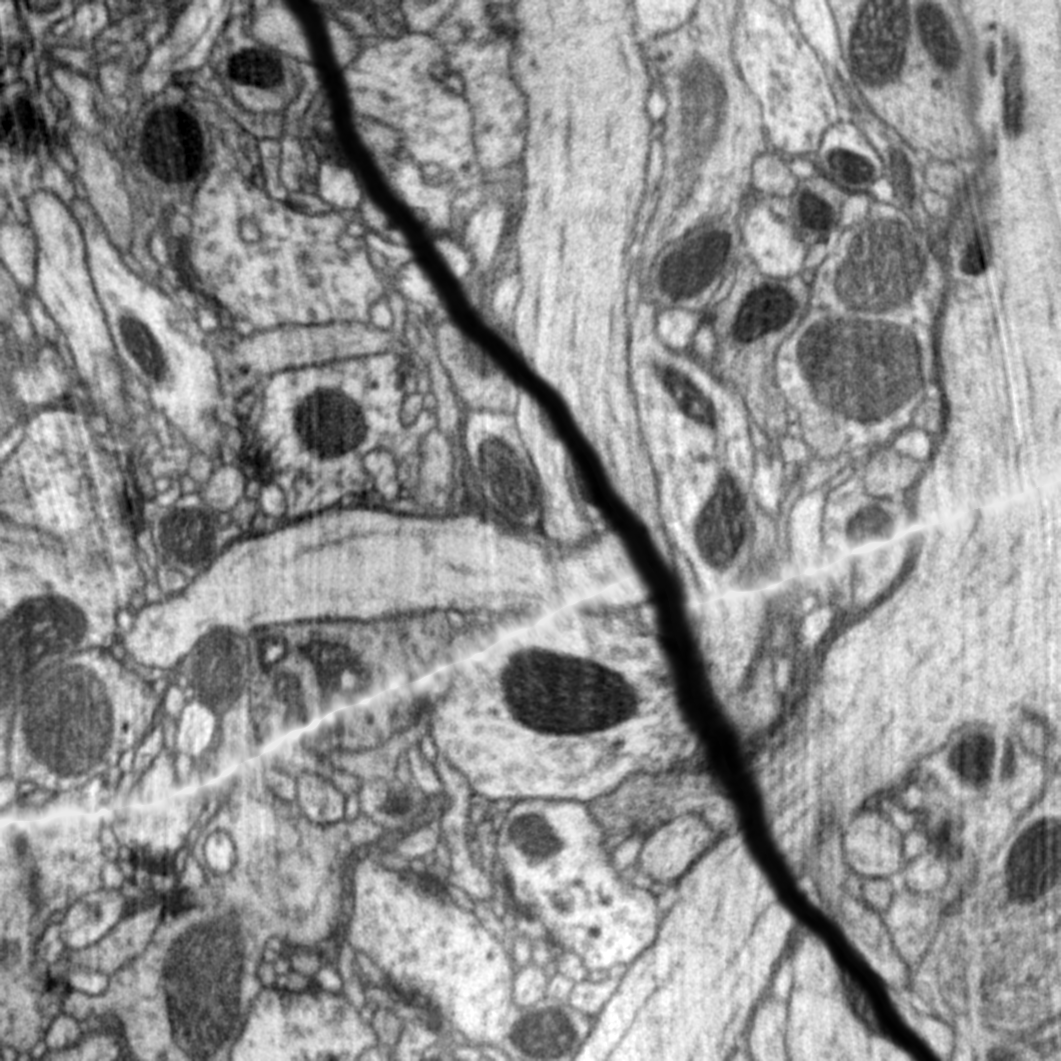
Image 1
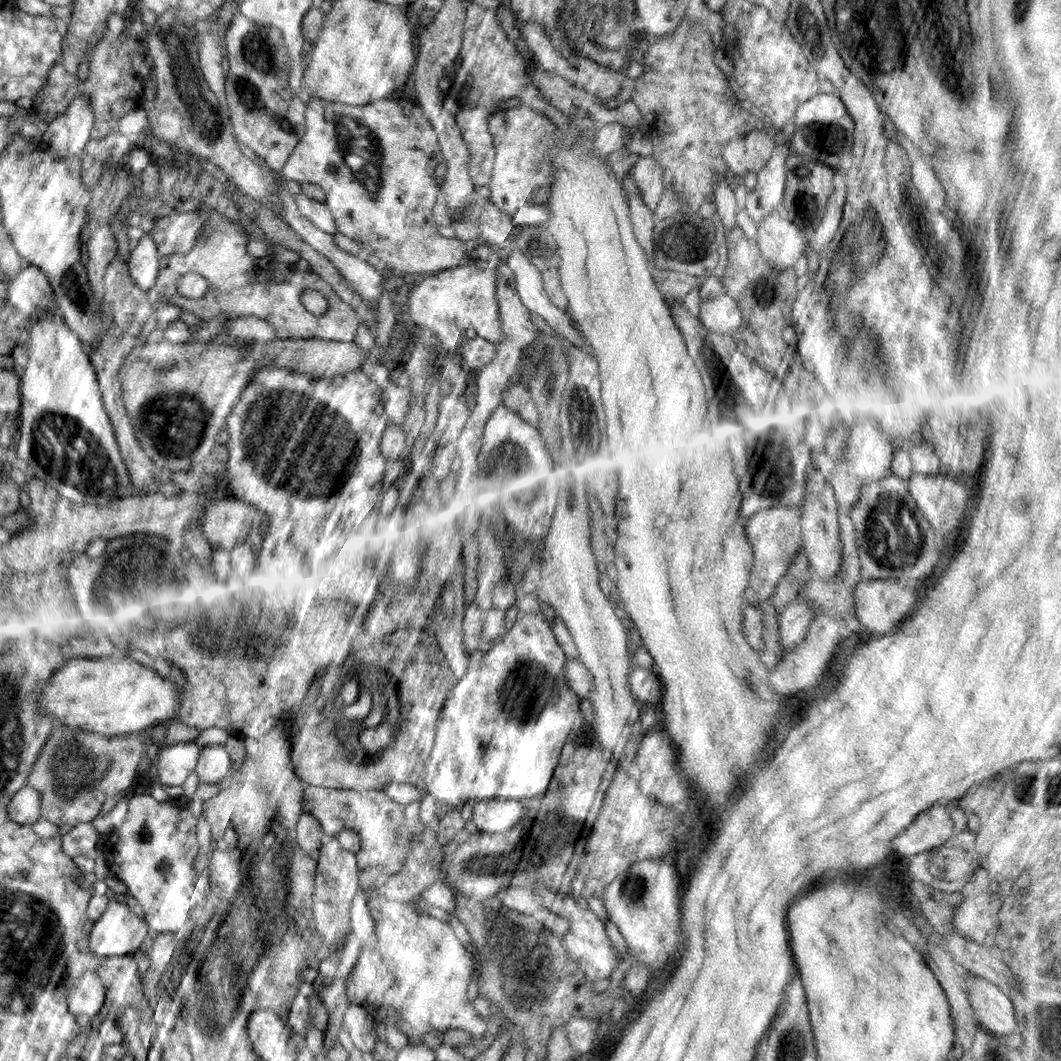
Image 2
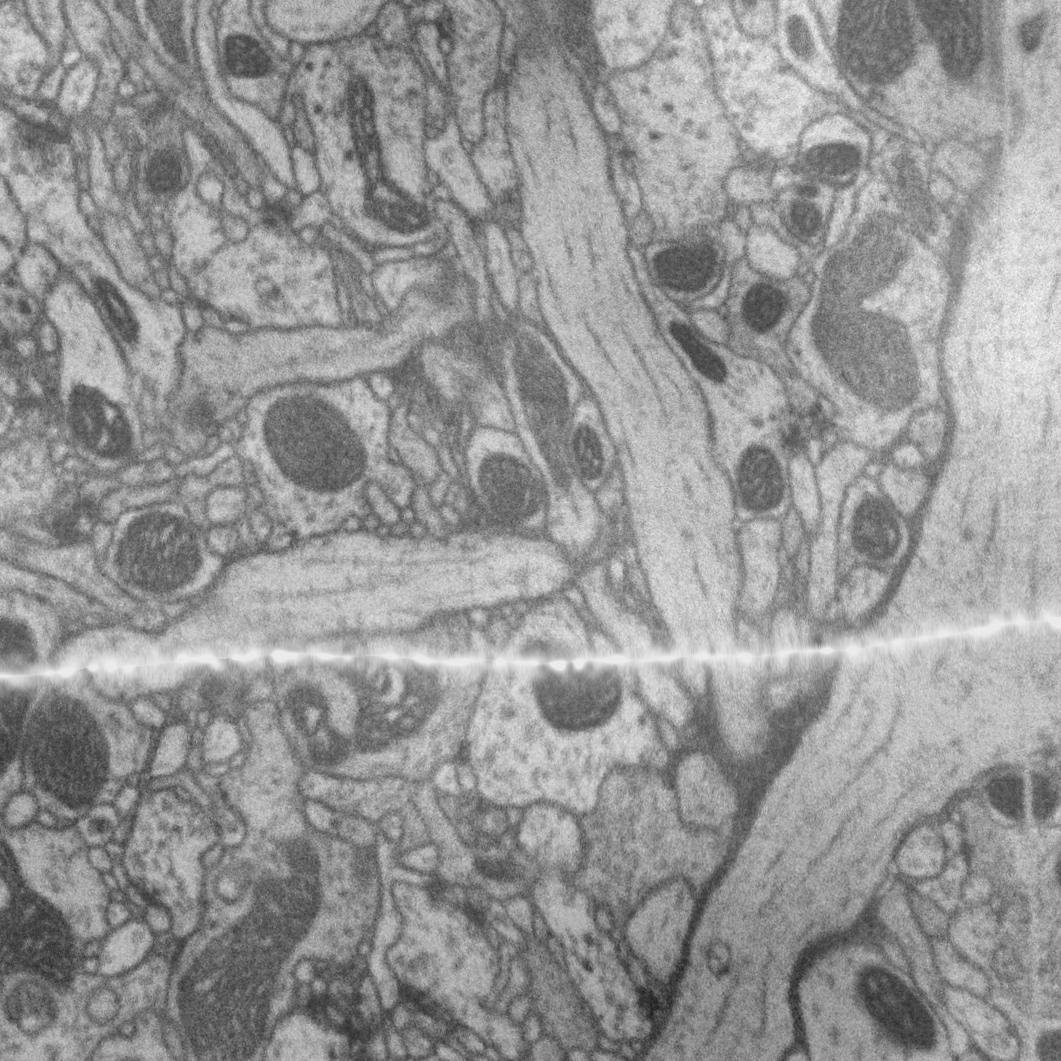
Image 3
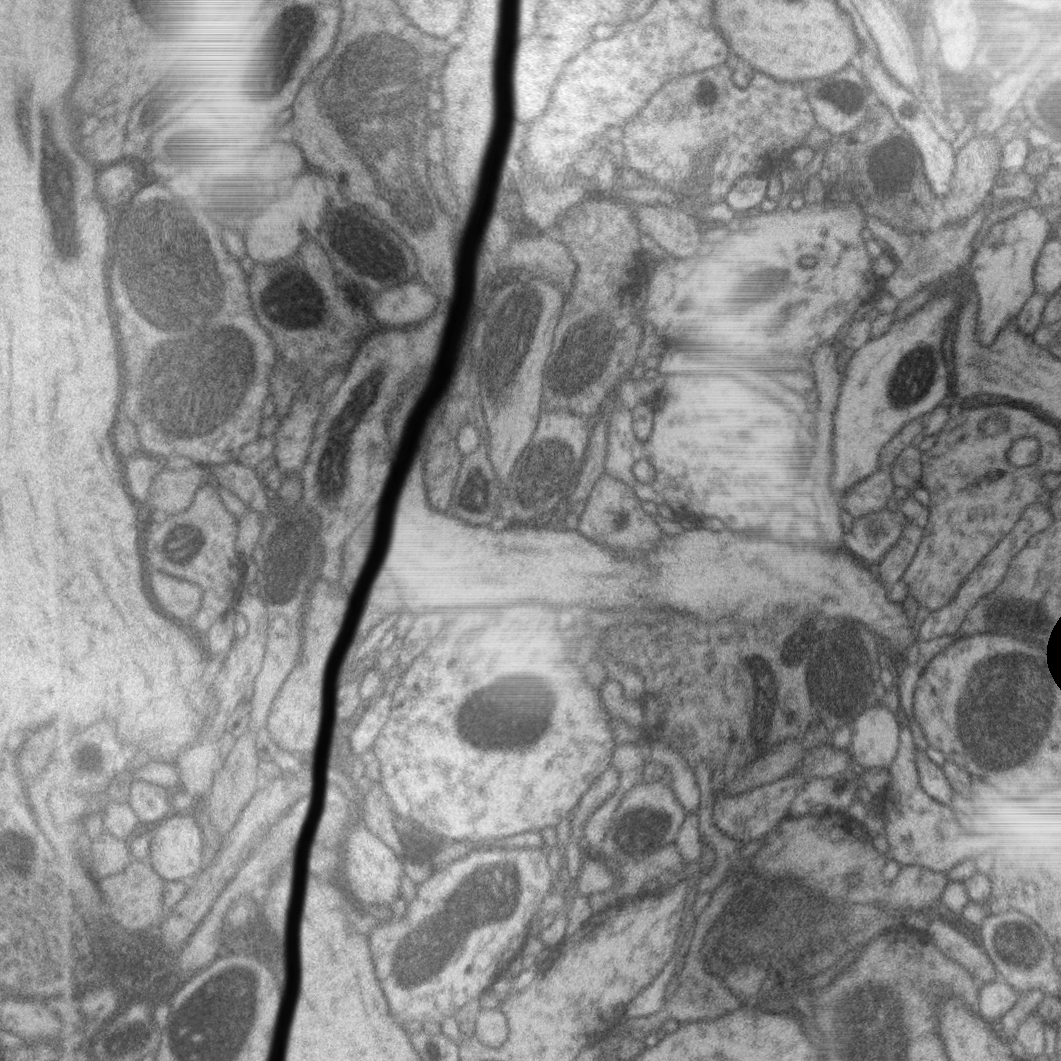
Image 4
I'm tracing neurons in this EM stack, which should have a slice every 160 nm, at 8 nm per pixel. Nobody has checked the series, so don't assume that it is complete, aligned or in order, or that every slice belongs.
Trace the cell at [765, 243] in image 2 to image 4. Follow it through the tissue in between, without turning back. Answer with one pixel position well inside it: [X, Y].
[273, 235]

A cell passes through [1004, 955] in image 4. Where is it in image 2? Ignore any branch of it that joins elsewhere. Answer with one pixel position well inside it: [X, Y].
[121, 931]

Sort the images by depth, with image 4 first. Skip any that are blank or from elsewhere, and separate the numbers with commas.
4, 1, 3, 2

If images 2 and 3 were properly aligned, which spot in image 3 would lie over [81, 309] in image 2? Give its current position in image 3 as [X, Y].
[106, 298]

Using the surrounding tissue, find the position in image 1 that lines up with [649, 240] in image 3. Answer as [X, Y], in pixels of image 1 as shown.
[656, 235]

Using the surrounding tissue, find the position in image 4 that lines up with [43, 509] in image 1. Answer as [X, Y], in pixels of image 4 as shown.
[1031, 497]

